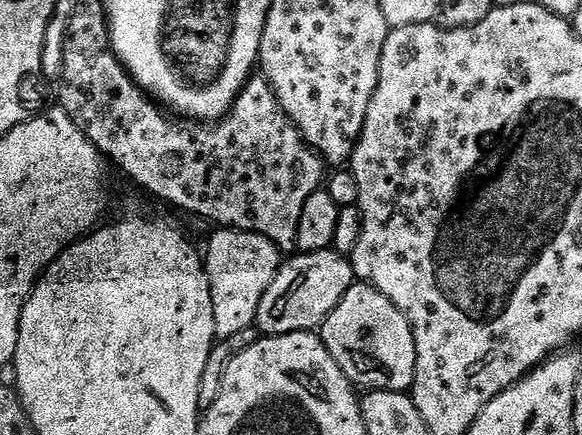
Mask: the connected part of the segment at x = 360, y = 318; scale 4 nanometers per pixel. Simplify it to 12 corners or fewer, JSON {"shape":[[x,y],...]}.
{"shape":[[354,283],[318,336],[353,386],[408,393],[406,315]]}

